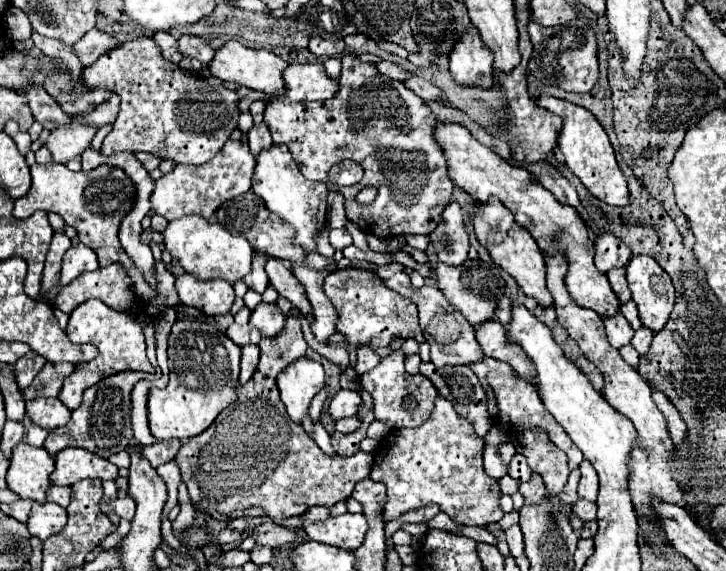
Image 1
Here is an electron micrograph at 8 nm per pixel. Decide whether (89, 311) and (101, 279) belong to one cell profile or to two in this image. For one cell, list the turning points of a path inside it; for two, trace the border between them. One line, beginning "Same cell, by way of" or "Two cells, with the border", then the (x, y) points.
Two cells, with the border (69, 315), (80, 304), (91, 299), (98, 299), (102, 300), (106, 306), (126, 314), (131, 314), (136, 319)

